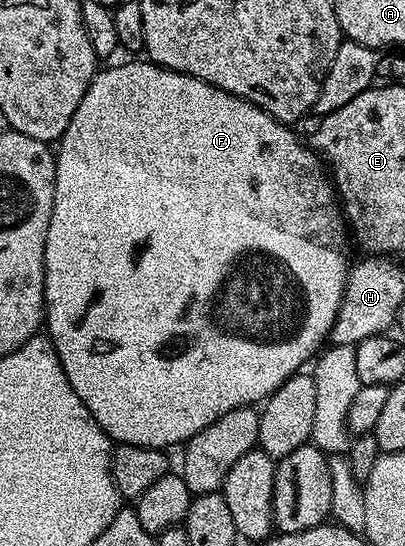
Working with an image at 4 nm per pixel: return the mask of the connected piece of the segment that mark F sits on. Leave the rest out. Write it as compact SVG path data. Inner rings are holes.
M141 58L130 59L133 60L130 64L117 64L114 68L102 67L98 71L97 75L93 77L93 81L87 86L67 130L61 135L60 141L56 145L57 165L53 179L53 209L45 239L44 323L47 325L47 335L53 341L59 362L67 374L67 382L71 382L75 394L79 394L83 406L87 406L87 410L91 410L95 422L99 422L99 426L108 434L110 441L117 444L169 450L172 444L184 445L185 441L190 440L196 432L211 426L211 422L215 422L220 416L227 414L227 410L248 408L264 401L276 388L283 386L283 382L287 382L287 378L298 375L304 369L301 367L309 359L310 363L322 351L323 345L329 340L329 331L333 328L337 310L341 305L345 279L349 276L350 265L345 264L345 252L341 249L345 244L345 234L347 236L347 224L343 219L342 209L335 203L335 189L322 161L307 143L299 139L299 136L299 141L297 141L297 136L293 133L294 129L290 125L281 123L280 120L267 114L259 106L255 106L227 90L219 90L194 76L188 76L182 72L172 72L169 68L160 68L158 64L137 59Z

